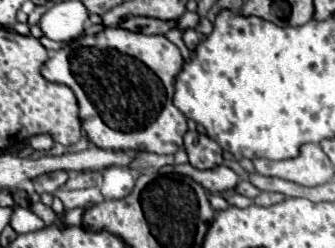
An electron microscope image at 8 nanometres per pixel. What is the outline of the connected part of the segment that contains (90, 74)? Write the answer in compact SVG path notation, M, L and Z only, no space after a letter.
M104 28L100 34L80 36L56 50L42 66L42 76L72 88L78 98L82 128L98 148L174 154L182 148L182 136L188 130L186 116L172 104L174 78L180 74L182 62L178 46L166 36L142 36L140 32L126 32L122 28Z

